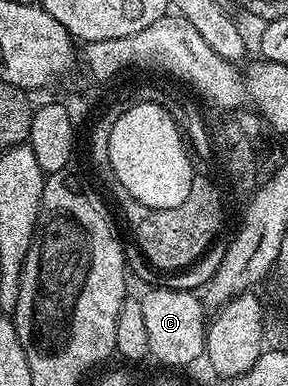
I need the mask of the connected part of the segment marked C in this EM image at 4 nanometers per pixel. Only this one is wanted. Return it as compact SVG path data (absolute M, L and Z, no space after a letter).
M150 287L140 297L145 330L148 331L149 356L162 365L190 365L206 351L208 310L197 292Z

